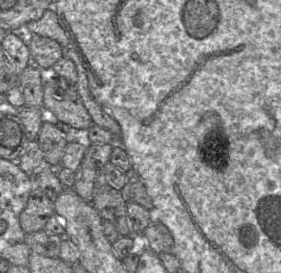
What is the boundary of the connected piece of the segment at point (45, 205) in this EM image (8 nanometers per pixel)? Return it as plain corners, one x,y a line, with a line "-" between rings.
33,188
19,216
20,226
25,234
43,230
54,213
54,202
42,190

